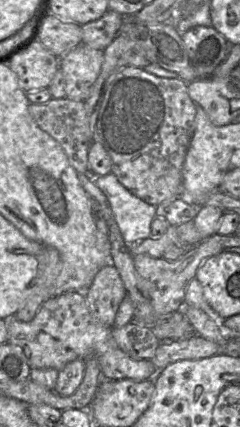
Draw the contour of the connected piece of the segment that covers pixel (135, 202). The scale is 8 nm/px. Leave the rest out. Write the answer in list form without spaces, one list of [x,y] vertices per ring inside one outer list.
[[[112,172],[92,178],[105,194],[125,243],[135,244],[149,238],[157,206],[132,194]]]

